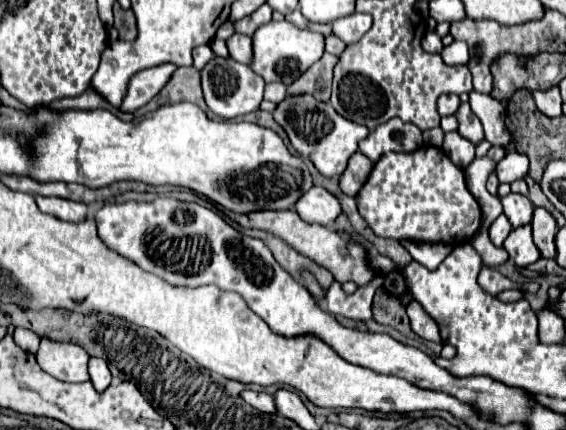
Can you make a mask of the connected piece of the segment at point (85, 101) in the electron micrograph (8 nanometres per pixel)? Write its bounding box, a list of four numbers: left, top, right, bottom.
[49,88,127,116]

